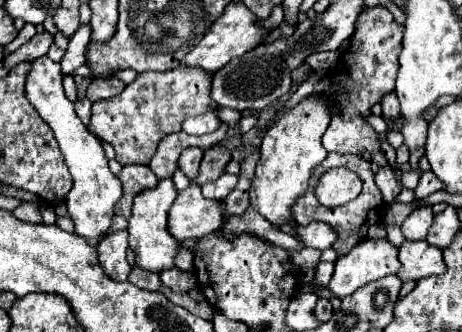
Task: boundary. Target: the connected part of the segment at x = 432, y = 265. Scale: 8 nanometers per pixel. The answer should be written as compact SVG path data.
M406 240L400 246L400 262L402 268L398 270L398 278L402 282L418 282L426 276L440 276L446 272L446 264L442 260L442 250L430 246L424 240L410 242Z

